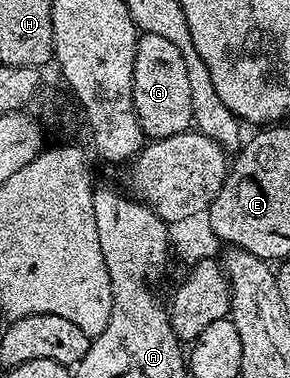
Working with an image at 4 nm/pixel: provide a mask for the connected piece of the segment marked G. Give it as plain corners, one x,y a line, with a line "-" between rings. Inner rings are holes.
142,33
136,43
136,63
132,75
132,99
138,122
142,128
143,138
157,139
171,137
177,133
185,133
194,125
194,112
192,111
192,87
188,83
188,66
184,63
184,55
180,55
178,48
164,35

